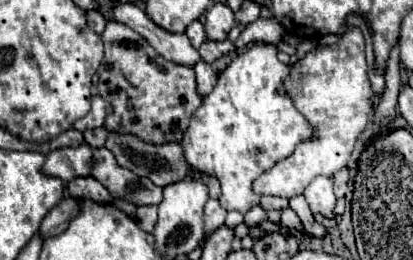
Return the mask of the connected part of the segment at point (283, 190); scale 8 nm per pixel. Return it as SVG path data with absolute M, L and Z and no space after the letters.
M347 28L339 42L331 46L315 46L313 52L307 52L295 64L291 64L289 76L283 80L279 92L285 92L293 98L295 108L309 120L313 136L307 142L297 144L295 152L277 162L271 170L261 174L253 190L257 194L293 198L303 194L309 182L317 176L335 176L345 168L357 138L365 130L373 114L373 88L367 76L365 62L365 36L359 28Z

